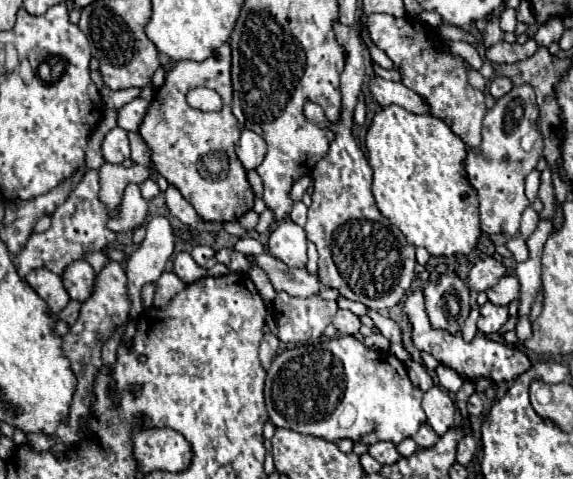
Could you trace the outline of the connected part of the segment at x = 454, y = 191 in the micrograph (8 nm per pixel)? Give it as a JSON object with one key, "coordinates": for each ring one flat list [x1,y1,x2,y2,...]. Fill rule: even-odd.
{"coordinates":[[388,106,374,116,366,134,368,160,374,170,372,192,378,210,406,236,408,244,422,246,432,256,466,256,474,250,480,238,478,194,470,186,464,160,466,144,436,116,410,114,400,106]]}

